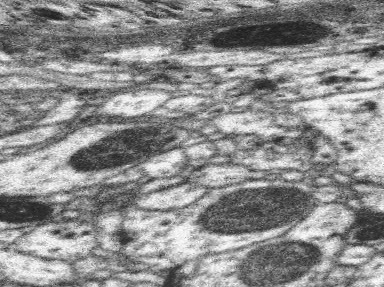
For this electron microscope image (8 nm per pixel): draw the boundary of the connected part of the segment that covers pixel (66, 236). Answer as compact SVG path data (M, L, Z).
M77 220L56 221L40 225L22 235L16 245L18 251L22 253L32 253L36 257L46 257L46 259L60 259L68 255L70 259L78 259L78 251L82 251L82 258L84 255L89 256L90 251L97 246L97 241L94 238L94 230L85 222L78 222Z

